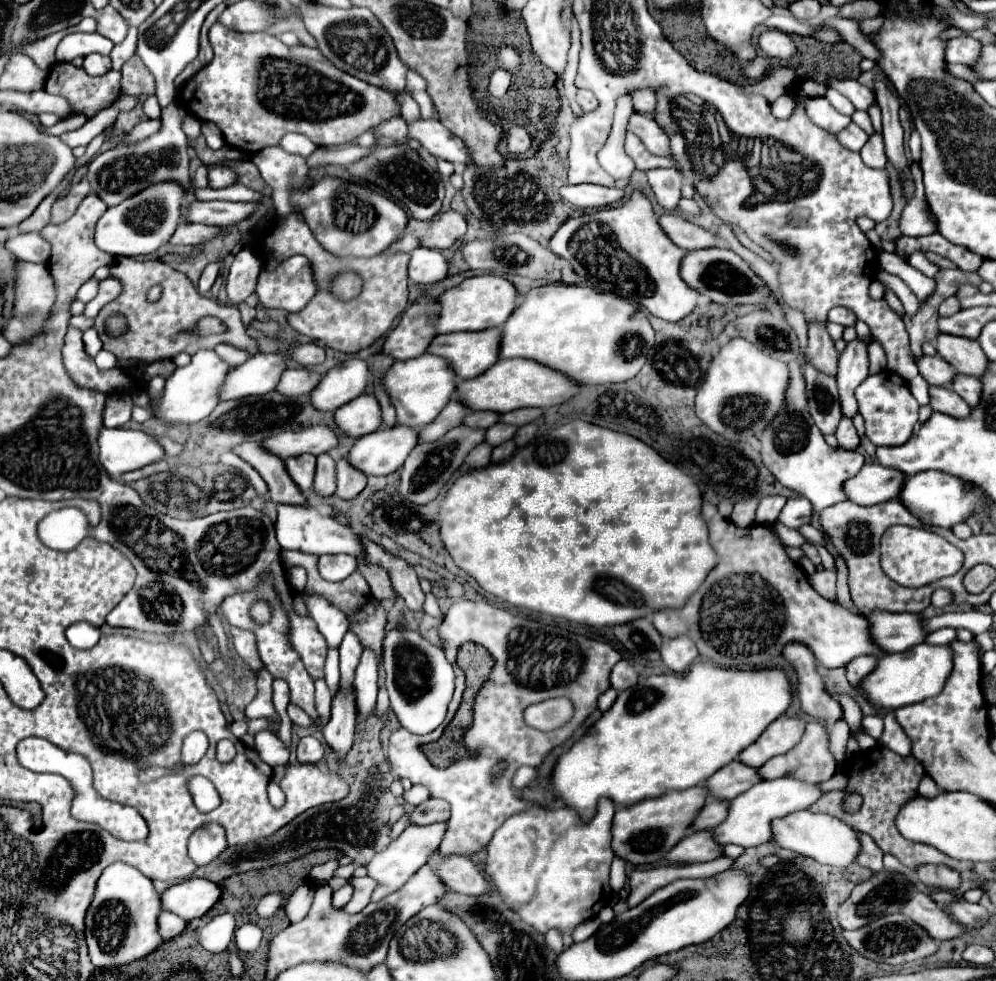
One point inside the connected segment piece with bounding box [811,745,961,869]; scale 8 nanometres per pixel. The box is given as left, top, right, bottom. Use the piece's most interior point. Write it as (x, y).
(885, 780)

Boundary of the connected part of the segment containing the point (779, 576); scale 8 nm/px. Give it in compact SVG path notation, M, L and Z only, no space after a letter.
M703 503L701 513L719 561L683 609L653 613L653 625L663 637L669 639L685 633L695 641L701 657L731 669L763 667L789 641L805 643L823 667L845 667L861 655L877 659L885 655L867 631L869 621L823 599L809 585L807 573L787 557L783 543L771 527L751 525L741 529L723 519L711 503Z

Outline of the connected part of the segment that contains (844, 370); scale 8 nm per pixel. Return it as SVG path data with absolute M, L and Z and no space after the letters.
M855 339L847 343L847 349L839 355L839 371L837 371L839 399L841 399L841 411L849 419L857 415L857 401L853 393L863 383L863 379L867 379L869 375L867 345L869 343Z

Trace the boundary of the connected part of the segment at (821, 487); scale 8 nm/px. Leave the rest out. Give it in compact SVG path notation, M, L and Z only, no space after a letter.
M797 361L789 363L791 381L787 389L787 401L775 421L761 433L761 457L767 469L789 489L807 497L813 505L813 511L823 511L839 501L845 501L847 495L843 491L843 483L859 473L865 465L865 457L859 451L835 449L829 447L817 429L815 421L809 417L807 411L807 397L805 397L805 379Z

